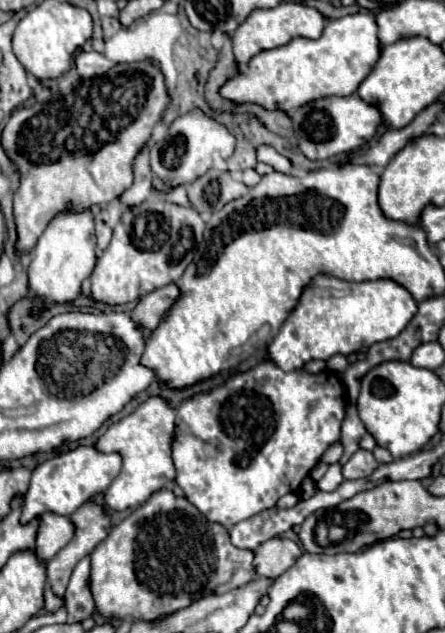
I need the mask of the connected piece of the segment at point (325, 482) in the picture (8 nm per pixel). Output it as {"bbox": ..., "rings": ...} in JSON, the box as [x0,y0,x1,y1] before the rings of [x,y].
{"bbox":[317,462,343,492],"rings":[[[335,462],[327,468],[325,476],[321,480],[317,480],[317,490],[321,492],[333,492],[339,484],[343,482],[343,476],[341,476],[341,464]]]}

